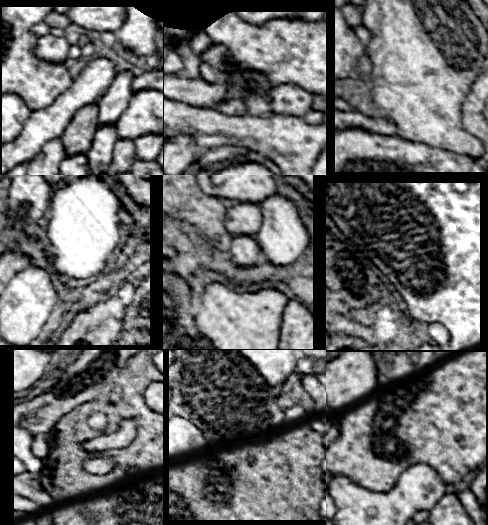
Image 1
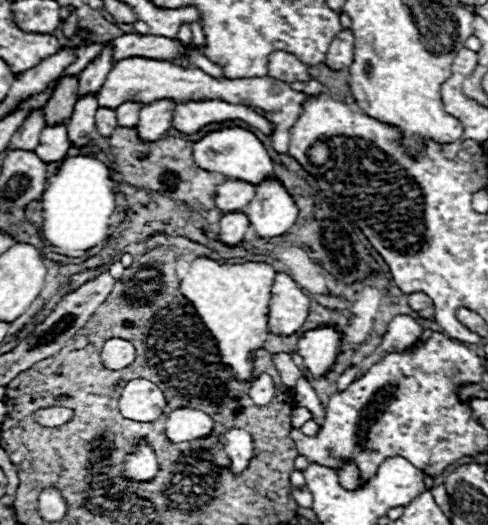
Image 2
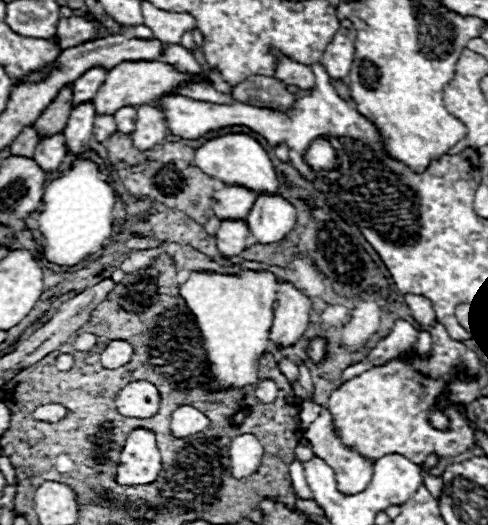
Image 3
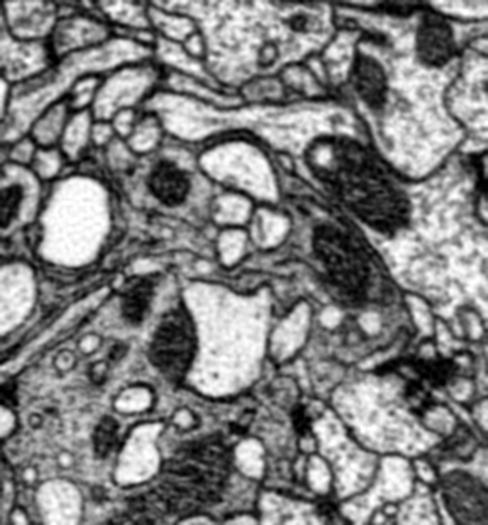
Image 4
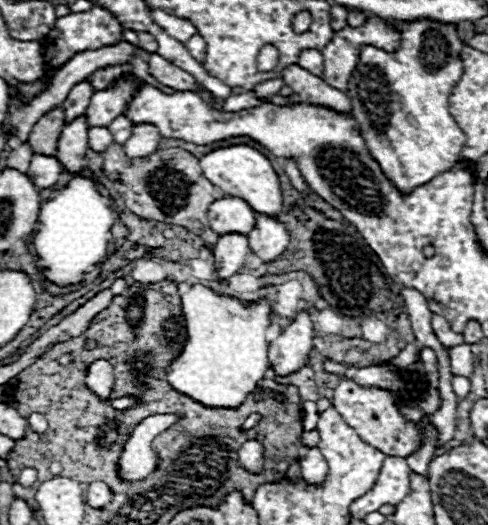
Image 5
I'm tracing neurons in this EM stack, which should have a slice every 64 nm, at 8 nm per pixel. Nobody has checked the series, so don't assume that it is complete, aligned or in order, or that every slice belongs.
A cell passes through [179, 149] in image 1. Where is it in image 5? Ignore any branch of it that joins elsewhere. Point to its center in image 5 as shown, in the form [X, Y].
[145, 138]

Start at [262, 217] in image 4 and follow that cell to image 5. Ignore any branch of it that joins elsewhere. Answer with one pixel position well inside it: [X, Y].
[269, 240]

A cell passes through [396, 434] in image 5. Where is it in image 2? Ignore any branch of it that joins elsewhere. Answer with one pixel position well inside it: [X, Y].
[408, 405]

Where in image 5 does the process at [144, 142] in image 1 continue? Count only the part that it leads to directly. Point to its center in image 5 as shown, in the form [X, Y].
[122, 128]

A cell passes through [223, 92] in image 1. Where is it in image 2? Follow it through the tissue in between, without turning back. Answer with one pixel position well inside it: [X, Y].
[158, 48]

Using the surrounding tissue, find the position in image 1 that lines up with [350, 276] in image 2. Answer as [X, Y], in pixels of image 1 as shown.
[367, 314]

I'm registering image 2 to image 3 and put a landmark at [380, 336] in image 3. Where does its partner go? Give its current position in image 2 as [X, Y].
[380, 336]

